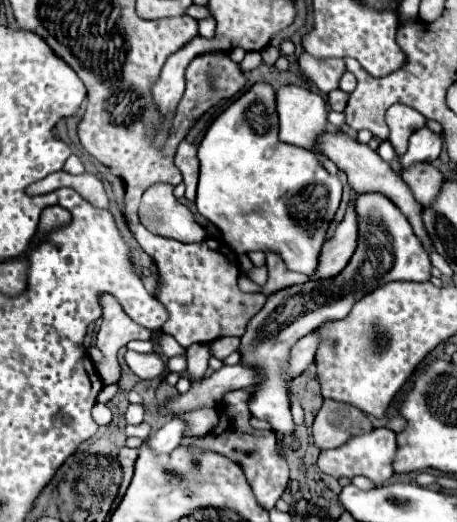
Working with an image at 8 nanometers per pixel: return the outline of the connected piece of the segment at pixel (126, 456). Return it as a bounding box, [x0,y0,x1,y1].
[115,447,137,505]

